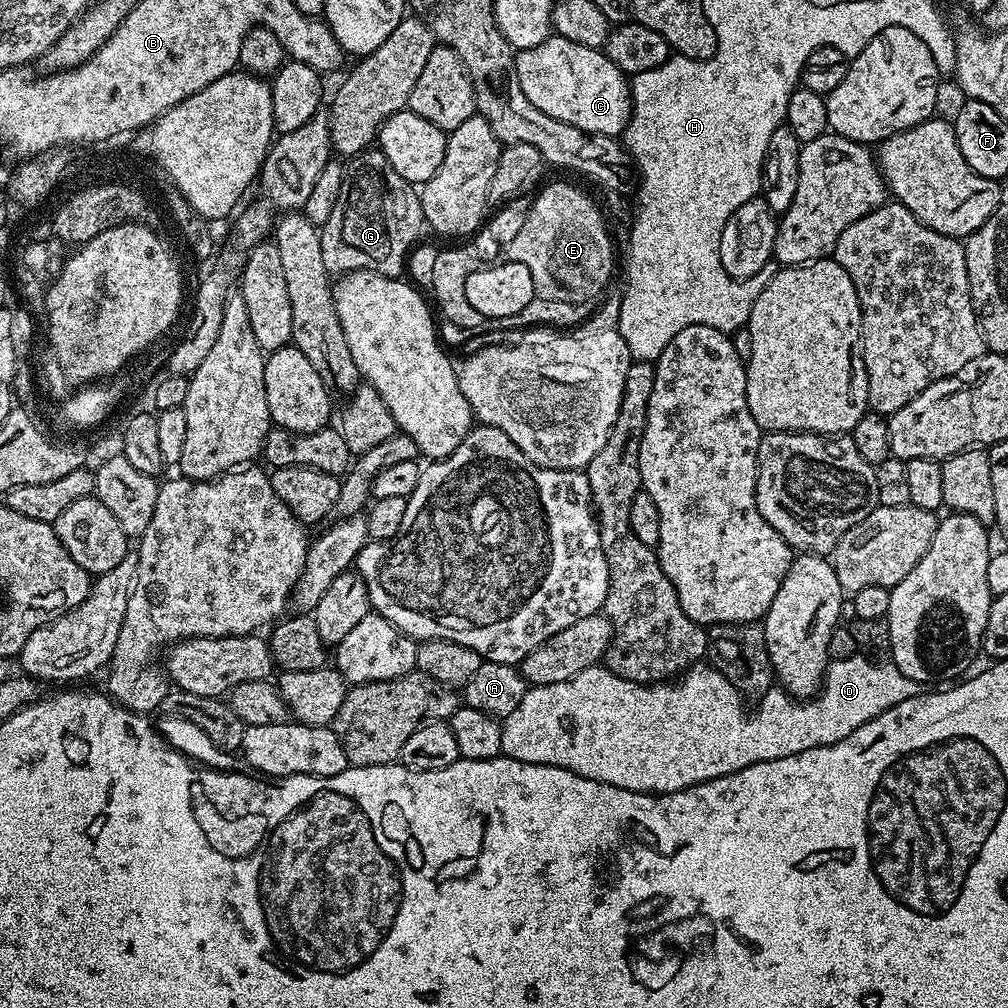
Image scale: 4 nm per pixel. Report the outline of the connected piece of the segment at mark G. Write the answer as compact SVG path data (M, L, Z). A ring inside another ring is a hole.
M365 150L345 167L342 190L338 190L338 202L334 202L330 218L320 228L322 262L326 262L329 274L364 270L383 276L399 277L403 273L400 271L404 268L404 259L407 258L412 243L420 236L420 228L422 229L420 201L413 185L408 184L406 178L393 170L383 152Z

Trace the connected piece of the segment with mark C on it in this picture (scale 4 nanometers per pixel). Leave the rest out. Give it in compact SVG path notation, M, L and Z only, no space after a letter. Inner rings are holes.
M549 35L538 46L522 48L516 52L516 73L522 86L522 94L542 110L542 114L550 114L550 118L558 118L570 126L578 126L583 132L600 132L604 136L619 137L632 118L632 90L626 73L599 48L578 46L578 42L570 42L570 38Z

